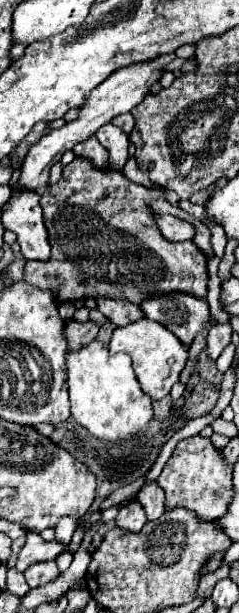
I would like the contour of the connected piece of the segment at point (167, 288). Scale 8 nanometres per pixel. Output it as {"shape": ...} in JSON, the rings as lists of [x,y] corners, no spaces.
{"shape":[[[75,158],[63,166],[63,174],[57,184],[47,186],[41,196],[43,222],[49,232],[51,258],[45,262],[27,260],[23,278],[27,284],[41,290],[49,290],[55,300],[77,302],[85,298],[119,298],[141,304],[147,298],[159,294],[191,294],[195,298],[207,296],[207,258],[193,242],[169,242],[157,228],[159,214],[151,208],[153,200],[167,200],[167,190],[131,182],[123,172],[115,168],[97,168],[87,158]]]}

